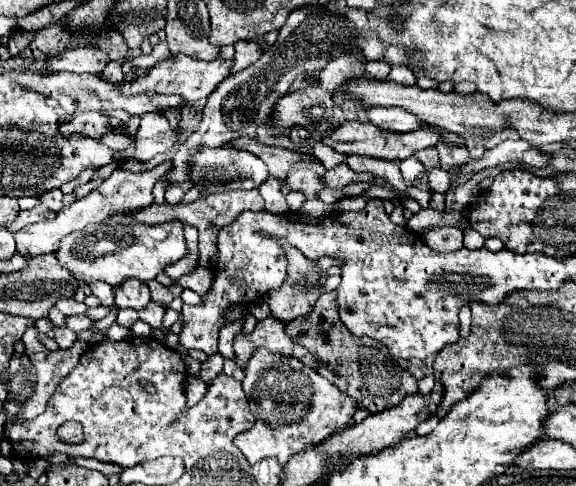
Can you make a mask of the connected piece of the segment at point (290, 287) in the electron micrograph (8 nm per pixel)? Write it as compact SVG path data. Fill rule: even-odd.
M295 246L285 248L285 254L287 278L283 280L281 288L267 294L267 304L273 316L291 322L313 310L317 298L323 294L323 282L317 282L323 276L317 262L307 260Z

